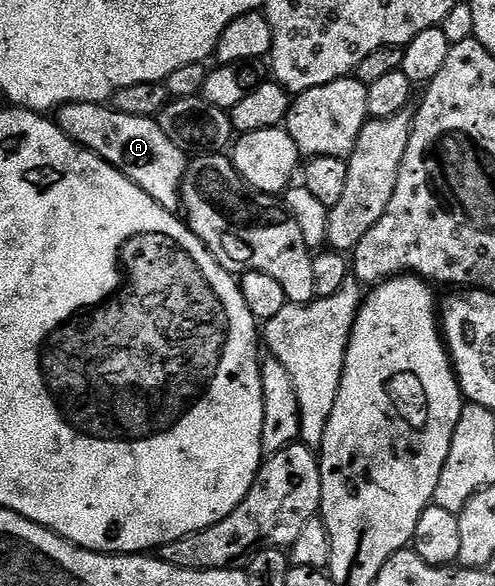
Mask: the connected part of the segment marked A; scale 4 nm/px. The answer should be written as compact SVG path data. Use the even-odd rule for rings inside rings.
M77 102L76 104L65 104L57 112L57 123L61 131L73 141L87 148L94 156L100 156L107 164L117 169L125 178L129 178L153 202L160 204L166 212L178 213L181 208L181 189L183 179L187 173L189 163L188 153L182 152L169 138L165 138L165 130L161 130L158 119L141 118L133 114L121 114L107 104L90 104L89 102Z

